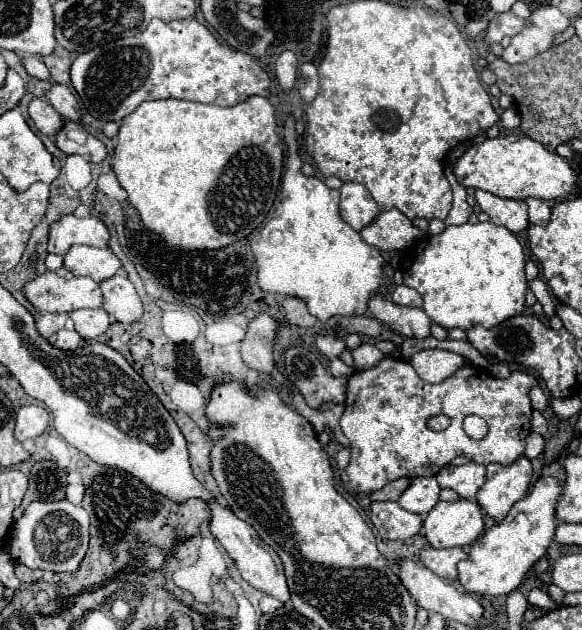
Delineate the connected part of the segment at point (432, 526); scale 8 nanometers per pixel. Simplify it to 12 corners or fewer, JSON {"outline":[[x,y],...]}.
{"outline":[[470,499],[438,501],[424,517],[434,549],[464,547],[484,529]]}

